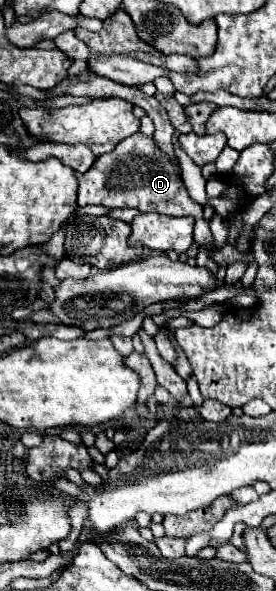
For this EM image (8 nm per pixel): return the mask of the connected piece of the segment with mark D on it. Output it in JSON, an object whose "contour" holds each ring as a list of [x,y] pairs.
{"contour":[[[141,132],[121,140],[109,154],[99,156],[91,170],[79,174],[77,204],[99,204],[105,208],[137,208],[139,212],[157,212],[167,216],[193,216],[194,240],[203,248],[213,244],[209,220],[203,216],[203,206],[191,200],[181,180],[181,168],[163,150],[159,150],[153,136],[145,136]]]}

